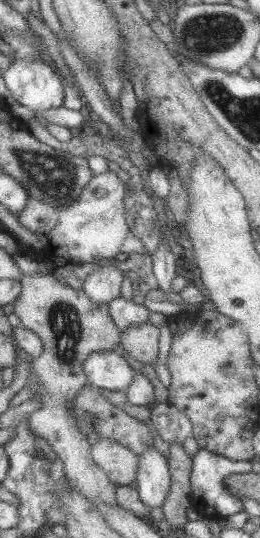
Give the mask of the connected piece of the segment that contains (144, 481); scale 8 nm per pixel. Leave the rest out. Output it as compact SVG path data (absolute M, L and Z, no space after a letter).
M154 446L149 447L140 456L138 474L134 487L141 502L151 508L163 506L172 483L168 460Z

